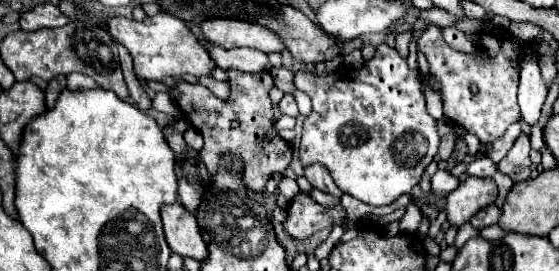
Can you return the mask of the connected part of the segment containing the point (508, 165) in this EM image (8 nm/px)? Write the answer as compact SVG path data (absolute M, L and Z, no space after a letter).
M523 134L523 136L517 138L517 142L509 150L509 154L497 164L497 168L513 180L513 184L519 184L519 182L523 182L523 180L529 178L529 172L531 172L529 170L531 168L529 150L531 150L529 138Z

